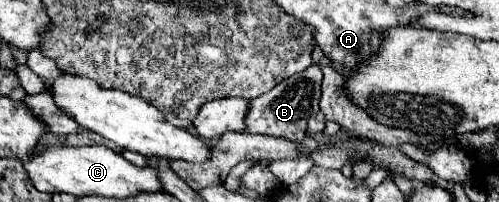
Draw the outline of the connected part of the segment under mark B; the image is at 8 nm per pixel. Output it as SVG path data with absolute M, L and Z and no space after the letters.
M311 65L303 73L297 73L289 77L287 81L279 83L269 93L257 97L251 101L249 113L247 113L247 125L249 133L259 135L277 135L277 137L291 137L295 141L303 141L307 121L311 115L319 113L319 99L321 99L321 81L323 73L321 67Z

